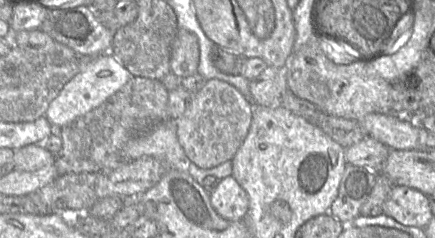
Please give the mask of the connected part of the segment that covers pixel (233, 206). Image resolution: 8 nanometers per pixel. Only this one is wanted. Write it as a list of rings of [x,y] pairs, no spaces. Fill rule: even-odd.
[[[232,176],[219,181],[210,202],[218,215],[229,221],[244,220],[249,206],[247,193]]]

